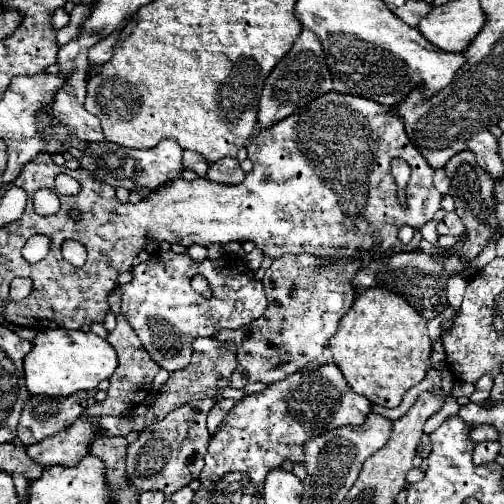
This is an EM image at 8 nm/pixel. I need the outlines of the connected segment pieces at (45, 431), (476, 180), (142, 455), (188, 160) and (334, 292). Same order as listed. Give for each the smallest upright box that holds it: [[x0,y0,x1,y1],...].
[[18,392,86,446],[444,150,500,260],[126,400,212,496],[184,152,210,176],[216,253,366,388]]

